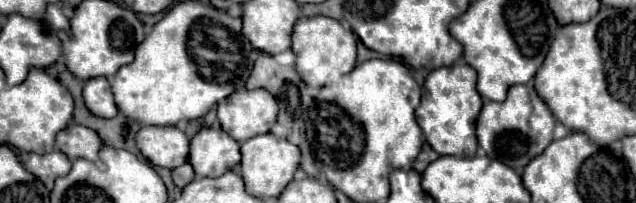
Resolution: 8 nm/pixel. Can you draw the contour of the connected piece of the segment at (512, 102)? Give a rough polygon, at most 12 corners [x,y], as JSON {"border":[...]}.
{"border":[[512,85],[476,123],[488,157],[522,171],[552,143],[554,115]]}

